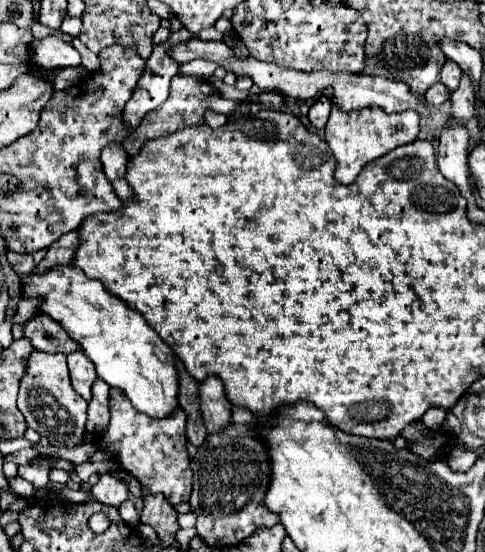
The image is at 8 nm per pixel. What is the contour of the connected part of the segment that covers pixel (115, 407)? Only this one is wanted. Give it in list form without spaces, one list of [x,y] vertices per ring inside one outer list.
[[[120,389],[110,391],[110,425],[108,431],[96,439],[96,445],[100,451],[114,453],[118,457],[118,463],[122,465],[124,471],[134,475],[142,487],[146,487],[150,493],[162,493],[170,505],[178,505],[182,501],[190,499],[192,493],[192,469],[190,469],[190,457],[186,453],[186,413],[182,409],[174,411],[174,415],[166,419],[152,419],[140,411],[136,411],[134,405],[124,397]]]

